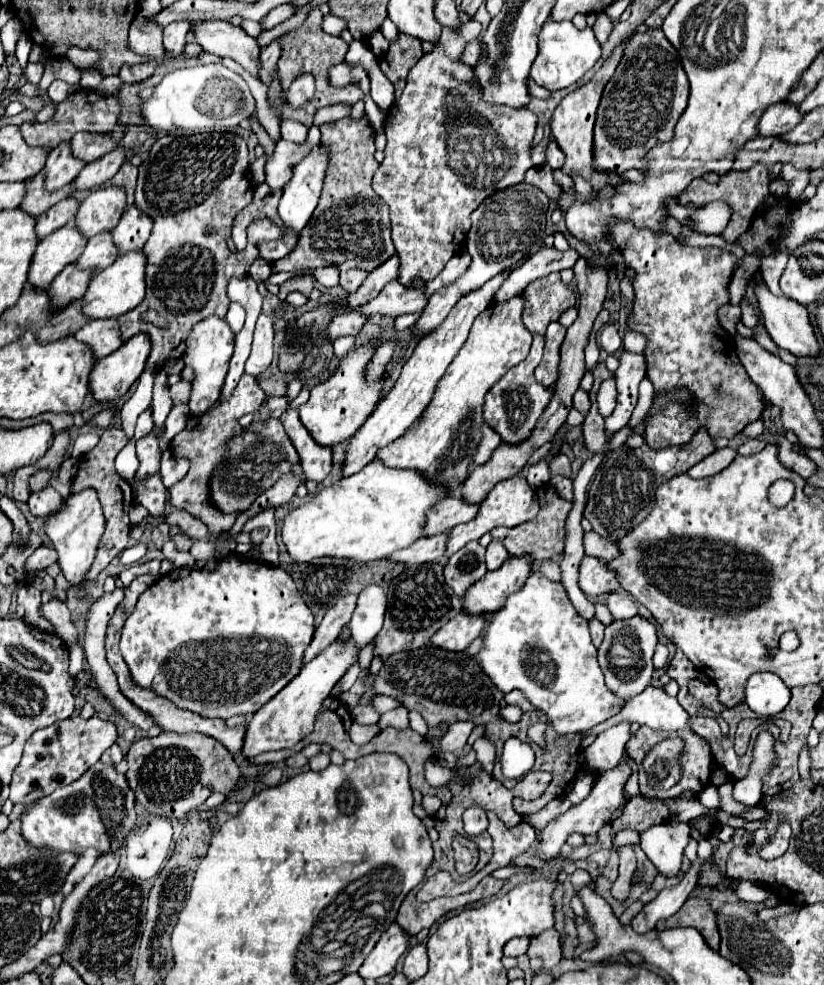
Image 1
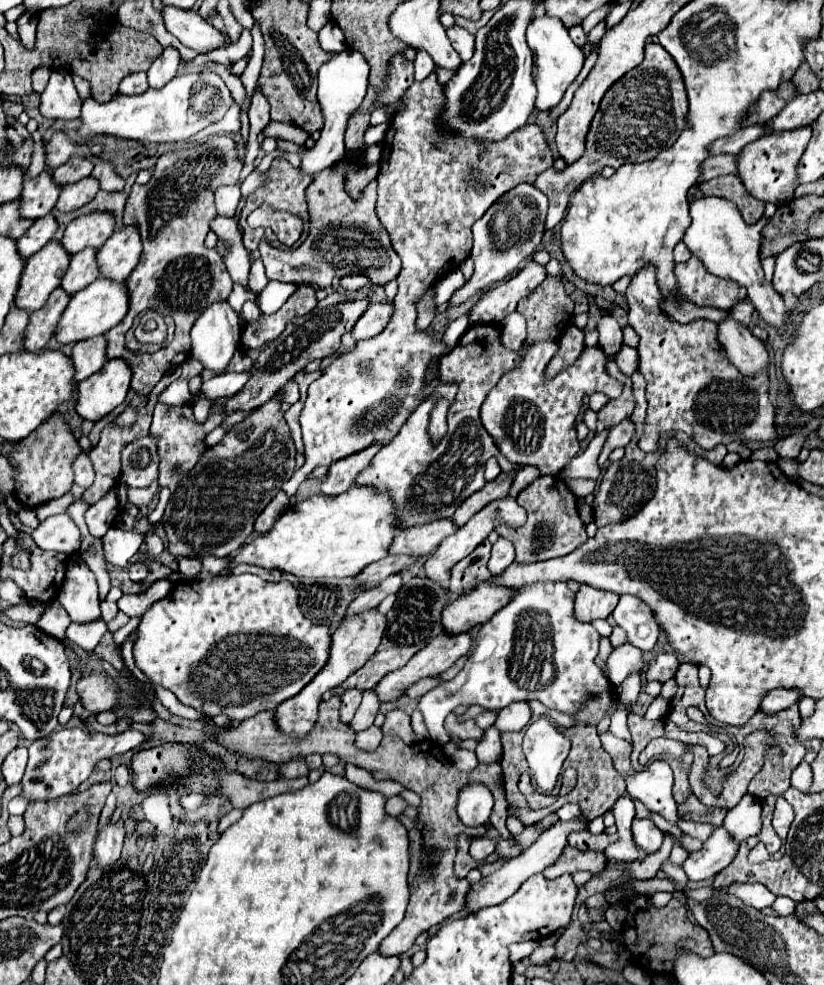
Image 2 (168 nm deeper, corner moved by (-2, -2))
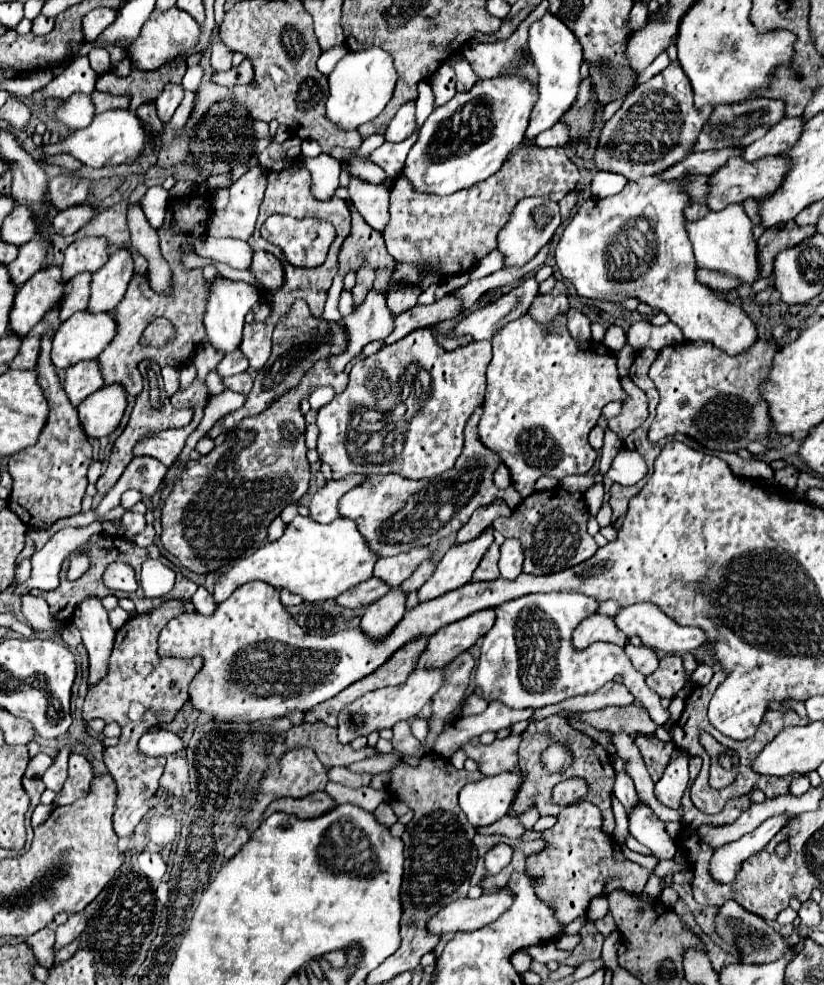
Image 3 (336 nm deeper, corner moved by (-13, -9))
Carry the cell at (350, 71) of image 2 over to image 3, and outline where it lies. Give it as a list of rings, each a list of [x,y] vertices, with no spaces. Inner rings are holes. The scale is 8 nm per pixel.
[[[379,47],[363,49],[357,53],[347,53],[331,71],[329,79],[329,99],[327,99],[327,117],[343,127],[343,129],[357,129],[359,125],[373,121],[389,103],[395,81],[397,81],[397,71],[393,67],[391,55]]]

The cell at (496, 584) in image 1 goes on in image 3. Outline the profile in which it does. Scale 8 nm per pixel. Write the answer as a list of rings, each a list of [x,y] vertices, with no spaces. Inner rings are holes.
[[[485,609],[447,627],[441,627],[435,635],[429,637],[429,645],[423,649],[417,669],[443,669],[459,653],[467,651],[479,637],[483,637],[493,627],[493,623],[495,611]]]

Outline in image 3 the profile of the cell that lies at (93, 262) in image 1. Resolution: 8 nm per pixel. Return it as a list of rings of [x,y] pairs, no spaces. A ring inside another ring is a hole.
[[[81,273],[75,279],[71,279],[69,283],[65,283],[65,293],[63,293],[63,299],[59,303],[59,321],[61,323],[65,319],[69,319],[73,313],[83,311],[87,307],[89,283],[91,283],[89,273]]]

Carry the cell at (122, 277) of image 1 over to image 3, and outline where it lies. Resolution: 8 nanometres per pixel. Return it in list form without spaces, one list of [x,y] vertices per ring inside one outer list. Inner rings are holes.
[[[79,311],[71,315],[55,333],[53,337],[53,349],[51,349],[51,361],[57,369],[67,369],[79,361],[97,359],[97,355],[111,343],[111,337],[115,335],[115,319],[111,313],[87,313]]]

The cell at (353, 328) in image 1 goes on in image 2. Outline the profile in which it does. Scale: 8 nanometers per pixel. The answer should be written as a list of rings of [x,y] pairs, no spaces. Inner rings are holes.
[[[374,302],[370,308],[358,318],[358,324],[350,330],[354,340],[366,340],[376,336],[378,332],[384,330],[394,306],[390,302]]]

